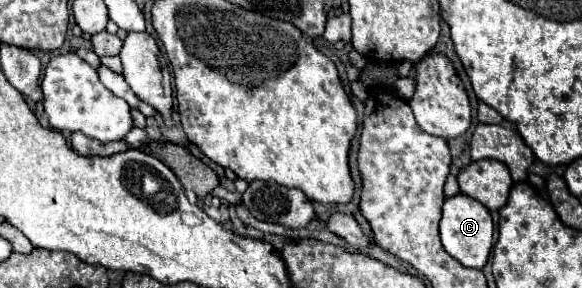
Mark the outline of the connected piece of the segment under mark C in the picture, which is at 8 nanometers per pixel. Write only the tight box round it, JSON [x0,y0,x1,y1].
[439,193,493,269]

